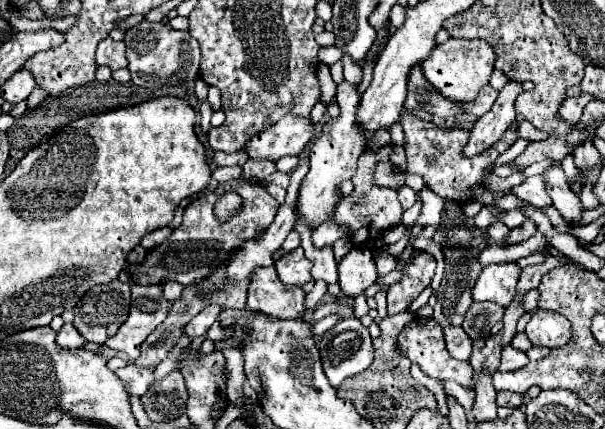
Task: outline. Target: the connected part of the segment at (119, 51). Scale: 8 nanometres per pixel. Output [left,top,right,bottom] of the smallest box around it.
[95,38,127,70]

